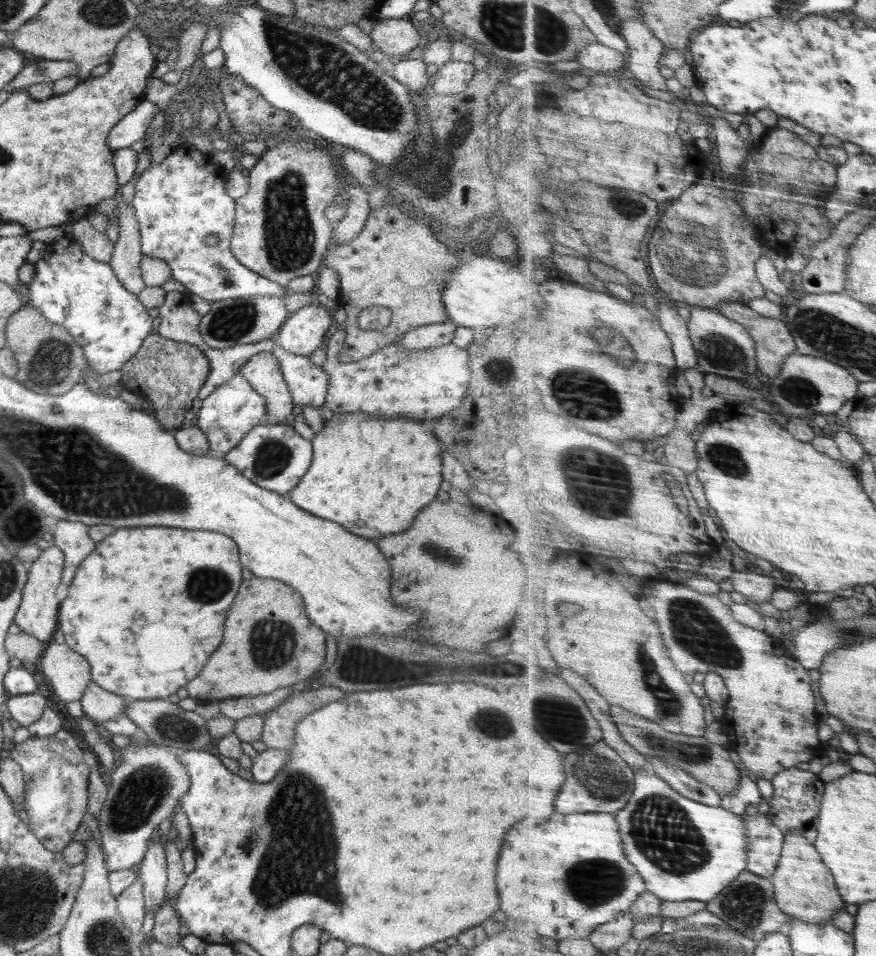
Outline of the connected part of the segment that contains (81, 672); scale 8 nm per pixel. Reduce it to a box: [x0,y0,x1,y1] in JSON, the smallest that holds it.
[38,642,92,702]

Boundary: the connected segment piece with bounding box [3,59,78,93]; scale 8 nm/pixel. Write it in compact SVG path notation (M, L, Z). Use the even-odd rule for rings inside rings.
M39 59L16 74L14 80L8 82L3 90L13 93L16 90L26 90L26 88L34 83L45 82L53 84L54 81L60 80L60 78L74 75L78 75L77 65L74 62Z

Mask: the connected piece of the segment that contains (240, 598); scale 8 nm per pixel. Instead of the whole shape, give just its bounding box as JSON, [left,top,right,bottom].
[185,577,325,701]

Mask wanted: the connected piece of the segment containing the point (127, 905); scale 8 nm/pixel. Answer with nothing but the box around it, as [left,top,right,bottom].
[116,880,145,937]

